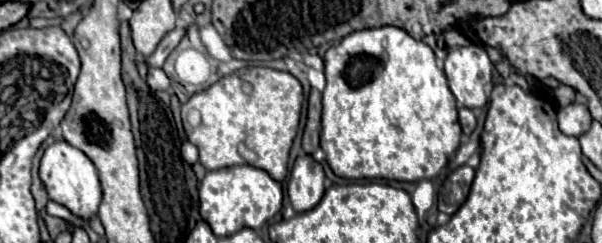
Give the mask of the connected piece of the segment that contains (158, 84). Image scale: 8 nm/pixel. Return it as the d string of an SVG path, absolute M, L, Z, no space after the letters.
M161 68L147 70L147 84L151 90L169 90L169 78Z

